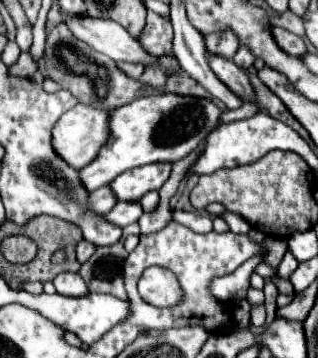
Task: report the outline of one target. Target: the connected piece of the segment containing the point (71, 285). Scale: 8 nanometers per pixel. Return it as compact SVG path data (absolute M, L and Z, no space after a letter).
M64 271L60 275L56 275L56 279L52 281L56 291L60 295L68 295L68 297L82 297L88 293L88 287L84 283L84 279L80 277L80 273L70 273L70 271Z

